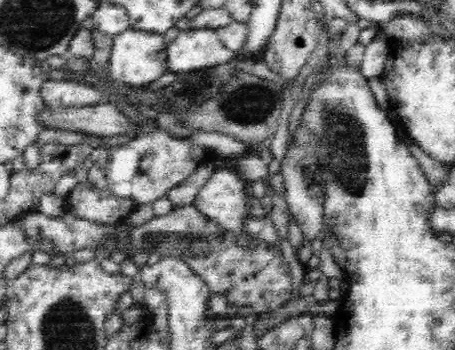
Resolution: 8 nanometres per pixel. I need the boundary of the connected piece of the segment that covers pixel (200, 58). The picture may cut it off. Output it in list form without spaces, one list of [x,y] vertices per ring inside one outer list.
[[[191,26],[187,30],[178,29],[175,35],[165,45],[165,65],[169,71],[177,74],[178,71],[191,70],[191,68],[206,67],[207,64],[215,64],[222,60],[230,59],[235,51],[229,49],[221,33],[216,28],[197,28]]]

